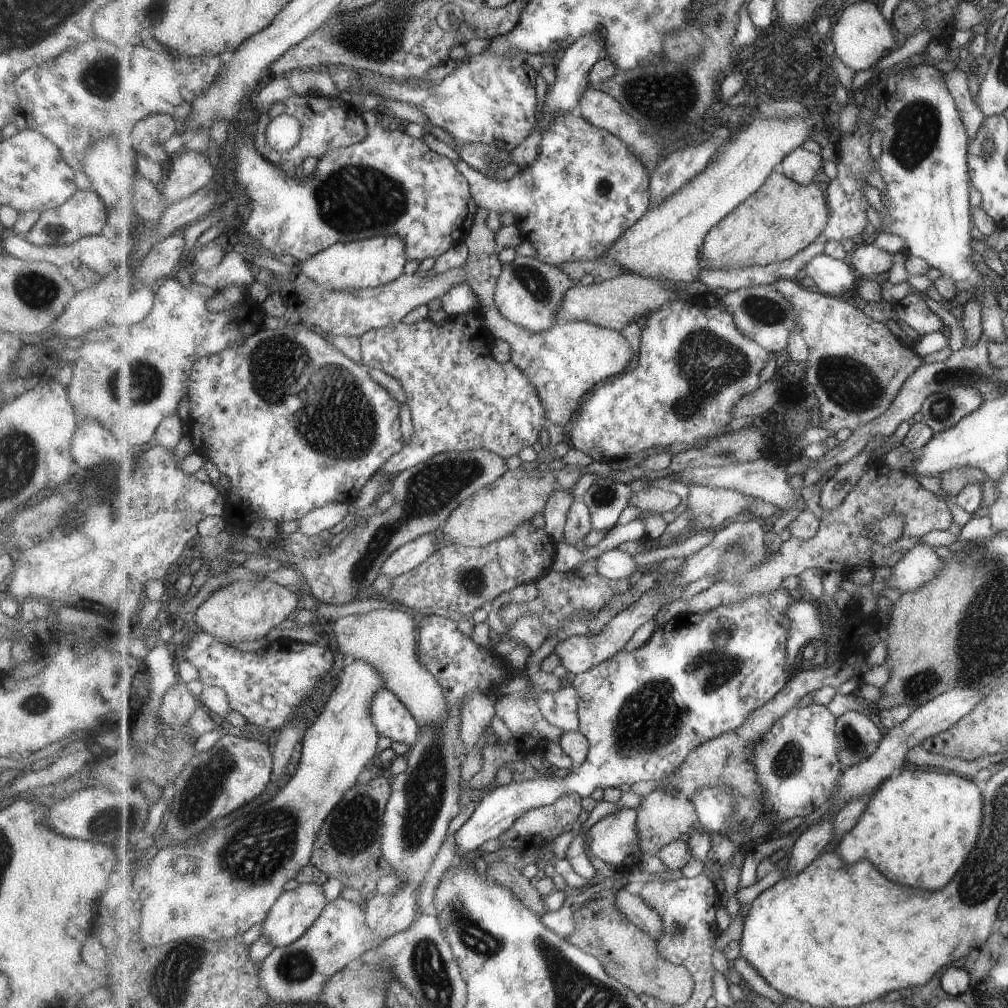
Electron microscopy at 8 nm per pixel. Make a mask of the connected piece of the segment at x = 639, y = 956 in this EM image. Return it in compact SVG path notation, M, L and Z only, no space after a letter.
M621 889L600 893L595 900L576 906L575 932L567 936L567 940L596 956L614 979L633 989L639 996L654 996L674 1005L687 1004L695 990L693 975L684 966L675 966L665 960L657 948L657 941L617 908L617 891Z

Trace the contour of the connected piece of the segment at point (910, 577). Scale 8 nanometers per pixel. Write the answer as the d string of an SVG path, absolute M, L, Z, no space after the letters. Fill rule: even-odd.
M917 544L897 566L892 568L887 587L904 592L925 588L925 584L929 584L945 568L945 560L939 558L932 547L935 546Z

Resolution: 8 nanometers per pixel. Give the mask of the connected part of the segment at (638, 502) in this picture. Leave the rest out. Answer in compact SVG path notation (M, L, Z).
M651 487L649 490L641 490L633 494L631 506L642 510L642 514L660 514L671 513L679 504L681 498L673 491Z

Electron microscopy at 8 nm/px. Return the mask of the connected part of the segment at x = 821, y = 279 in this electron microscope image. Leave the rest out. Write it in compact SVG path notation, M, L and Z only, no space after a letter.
M826 253L815 256L804 269L822 293L835 298L844 298L853 289L859 292L861 287L847 262Z

